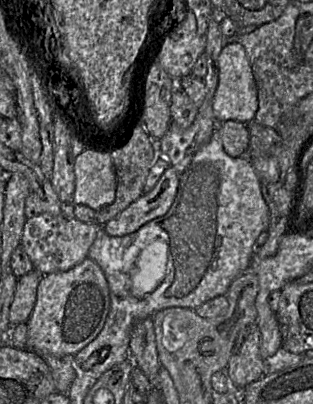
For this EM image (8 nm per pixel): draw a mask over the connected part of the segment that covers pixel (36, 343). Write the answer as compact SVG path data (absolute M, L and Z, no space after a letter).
M89 257L67 271L45 274L27 321L27 349L44 356L74 356L99 334L110 307L109 287L100 266Z

